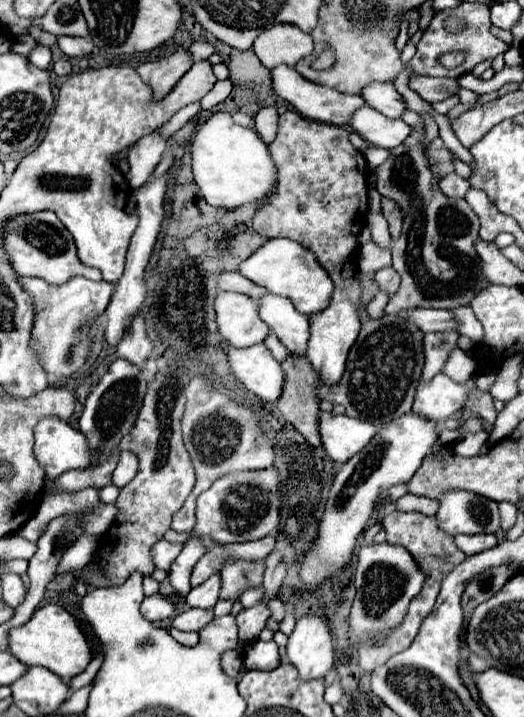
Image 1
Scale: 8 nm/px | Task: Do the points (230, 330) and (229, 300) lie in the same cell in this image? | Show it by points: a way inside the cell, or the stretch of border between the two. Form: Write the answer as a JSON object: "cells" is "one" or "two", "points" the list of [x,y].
{"cells":"one","points":[[233,315]]}

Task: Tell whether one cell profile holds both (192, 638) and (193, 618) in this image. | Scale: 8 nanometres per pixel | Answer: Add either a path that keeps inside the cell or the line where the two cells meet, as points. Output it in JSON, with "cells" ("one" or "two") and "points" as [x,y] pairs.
{"cells":"two","points":[[172,627],[180,631],[191,631],[200,633]]}

